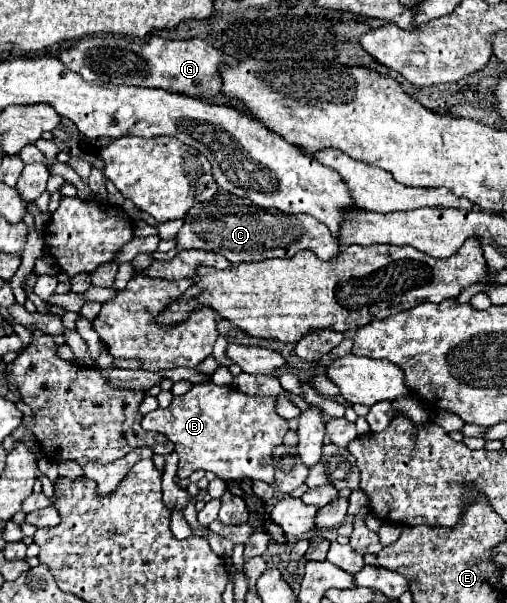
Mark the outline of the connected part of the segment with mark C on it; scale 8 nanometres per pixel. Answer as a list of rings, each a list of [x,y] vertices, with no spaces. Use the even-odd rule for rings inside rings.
[[[217,194],[189,210],[185,224],[177,234],[177,248],[197,248],[223,254],[231,264],[259,262],[269,258],[291,258],[299,250],[311,250],[321,260],[335,260],[339,244],[333,240],[329,228],[307,214],[281,214],[277,208],[261,208],[249,198],[233,198],[233,194]]]

